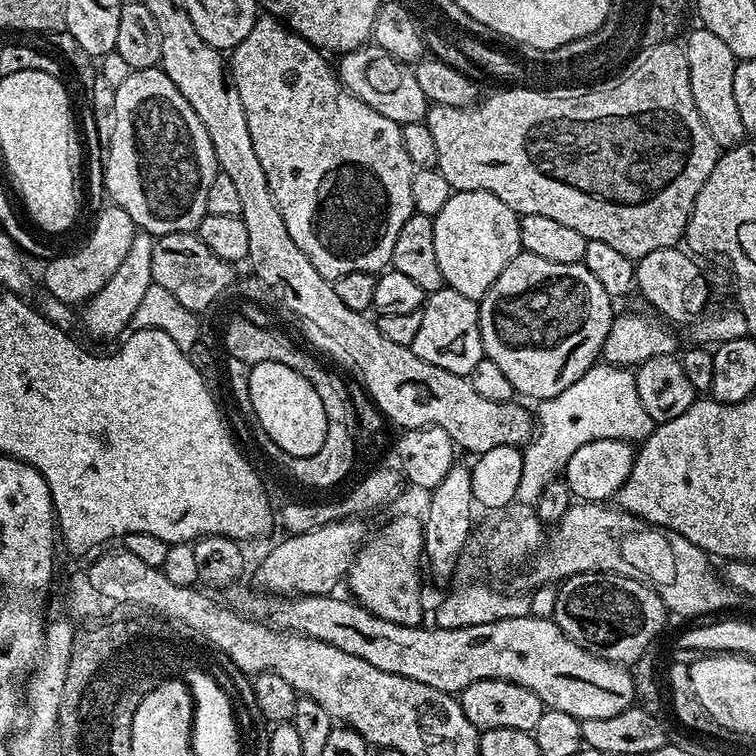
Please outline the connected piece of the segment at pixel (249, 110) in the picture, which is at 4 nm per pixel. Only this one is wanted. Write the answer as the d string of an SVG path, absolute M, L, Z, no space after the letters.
M264 14L257 19L256 25L242 38L242 42L231 49L230 76L234 81L236 93L242 98L242 106L246 110L246 122L250 126L250 138L254 142L254 150L258 154L262 166L268 175L268 183L272 186L272 195L280 208L290 236L298 247L310 258L310 262L322 274L324 279L335 282L346 274L355 272L379 273L392 263L394 242L398 242L398 234L402 234L402 226L414 215L414 198L412 197L412 179L414 165L404 145L404 130L390 118L372 108L368 101L360 99L355 92L344 86L341 77L324 61L325 53L304 39L299 32L292 31L283 20Z

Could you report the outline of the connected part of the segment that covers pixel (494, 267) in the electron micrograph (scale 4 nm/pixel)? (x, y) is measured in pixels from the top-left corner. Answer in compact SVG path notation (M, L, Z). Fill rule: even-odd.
M453 191L432 225L434 254L438 254L445 285L458 290L458 294L466 294L471 300L487 297L490 286L522 251L520 216L493 192Z

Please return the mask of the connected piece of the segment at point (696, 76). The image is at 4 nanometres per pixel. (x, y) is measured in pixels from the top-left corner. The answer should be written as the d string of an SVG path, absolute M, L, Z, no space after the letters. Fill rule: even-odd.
M697 26L689 34L686 51L692 75L694 102L702 114L702 122L706 122L717 149L737 148L739 144L745 143L746 133L742 126L742 114L738 112L738 101L734 98L734 70L738 63L736 55L718 34L703 26Z

